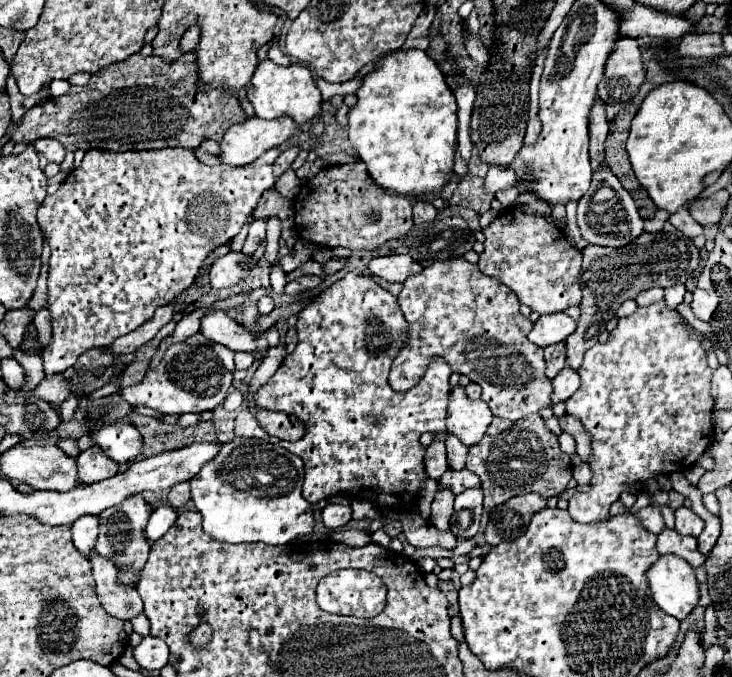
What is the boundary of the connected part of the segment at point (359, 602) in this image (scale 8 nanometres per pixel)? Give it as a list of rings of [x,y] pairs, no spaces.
[[[340,569],[332,571],[326,575],[320,585],[318,585],[318,595],[316,595],[318,605],[328,611],[328,613],[338,613],[338,615],[352,615],[352,617],[376,617],[384,609],[386,603],[386,587],[382,579],[370,571],[362,569]]]

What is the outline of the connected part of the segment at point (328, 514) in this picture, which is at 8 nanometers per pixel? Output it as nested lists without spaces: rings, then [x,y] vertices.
[[[328,503],[322,511],[322,521],[328,531],[336,531],[338,527],[344,527],[352,519],[352,507],[350,505],[332,505]]]

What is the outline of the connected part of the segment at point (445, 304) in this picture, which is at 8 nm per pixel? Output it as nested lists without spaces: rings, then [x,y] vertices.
[[[464,257],[432,263],[422,269],[422,273],[406,279],[404,289],[398,295],[398,305],[408,321],[408,339],[390,369],[390,385],[394,391],[412,389],[422,379],[428,363],[434,357],[444,357],[454,373],[466,375],[472,383],[482,387],[482,401],[488,403],[494,417],[516,421],[552,405],[552,383],[544,375],[544,351],[526,337],[534,323],[520,313],[520,301],[516,295],[498,279],[484,275],[478,265],[468,263]]]

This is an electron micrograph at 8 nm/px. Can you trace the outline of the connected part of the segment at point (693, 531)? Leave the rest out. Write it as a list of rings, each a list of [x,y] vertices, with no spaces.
[[[686,507],[676,509],[676,531],[680,535],[698,537],[702,529],[704,529],[704,521],[692,509],[686,509]]]

